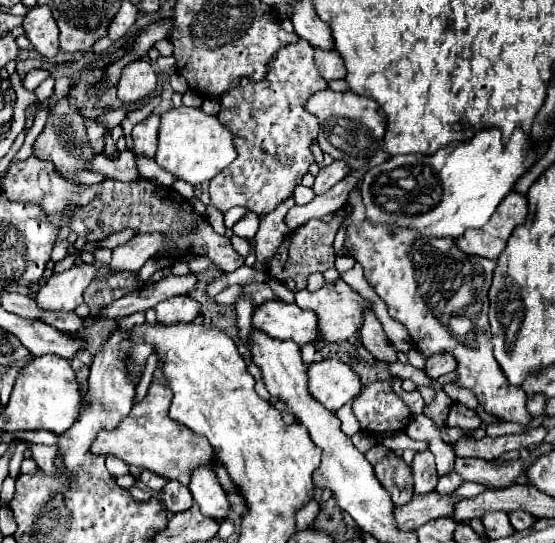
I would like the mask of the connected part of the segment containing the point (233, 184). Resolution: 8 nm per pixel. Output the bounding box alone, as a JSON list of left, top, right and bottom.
[209,39,327,215]

